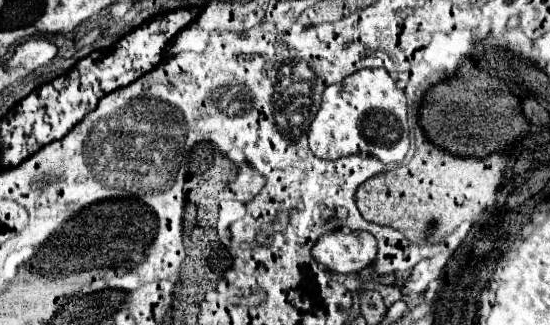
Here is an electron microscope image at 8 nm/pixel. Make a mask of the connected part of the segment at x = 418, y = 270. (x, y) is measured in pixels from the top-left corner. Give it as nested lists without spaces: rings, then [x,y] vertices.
[[[429,259],[421,261],[413,271],[411,275],[403,281],[401,285],[401,295],[409,295],[409,293],[423,293],[429,285],[429,281],[433,279],[439,279],[441,277],[441,271],[429,271]]]

